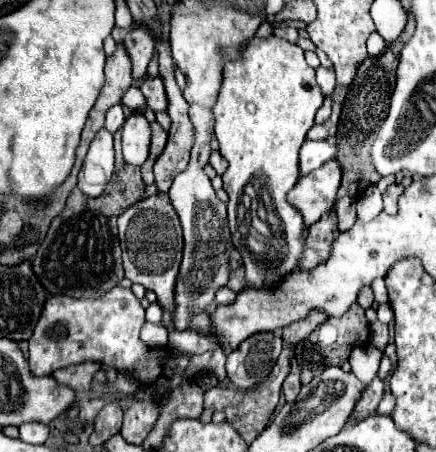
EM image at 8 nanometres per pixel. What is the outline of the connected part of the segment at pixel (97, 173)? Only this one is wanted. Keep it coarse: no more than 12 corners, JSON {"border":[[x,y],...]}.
{"border":[[97,132],[79,170],[77,188],[101,196],[115,164],[113,136]]}

